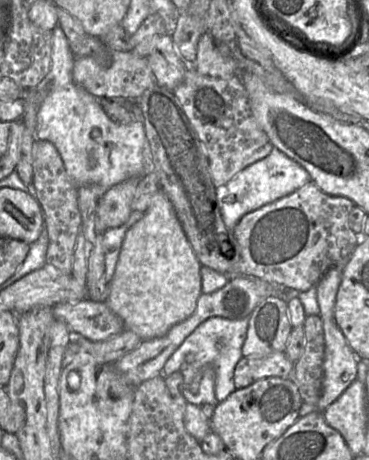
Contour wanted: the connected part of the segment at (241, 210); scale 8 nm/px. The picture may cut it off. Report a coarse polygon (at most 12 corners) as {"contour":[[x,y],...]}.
{"contour":[[274,148],[216,188],[232,232],[244,215],[310,182]]}

